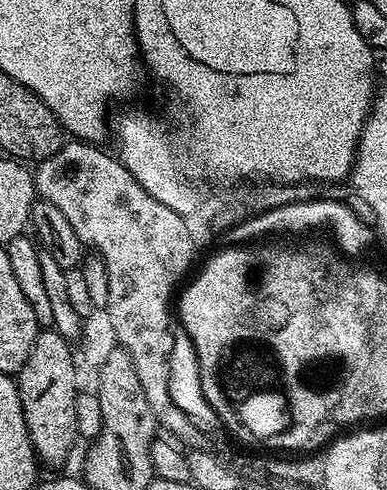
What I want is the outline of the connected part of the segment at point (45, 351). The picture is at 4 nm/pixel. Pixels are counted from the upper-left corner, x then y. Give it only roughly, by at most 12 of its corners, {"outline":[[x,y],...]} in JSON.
{"outline":[[40,330],[17,386],[36,456],[77,442],[72,344]]}

